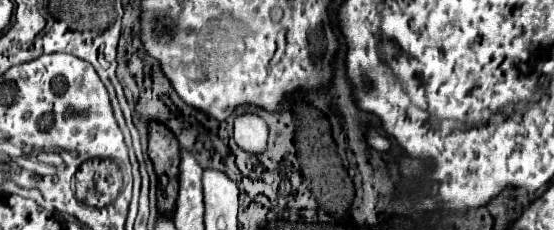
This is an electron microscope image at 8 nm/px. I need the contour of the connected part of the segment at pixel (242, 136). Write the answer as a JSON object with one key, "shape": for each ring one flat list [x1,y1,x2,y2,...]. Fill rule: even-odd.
{"shape":[[242,115,234,119,234,141,252,155,262,155,268,145,268,127,258,115]]}

